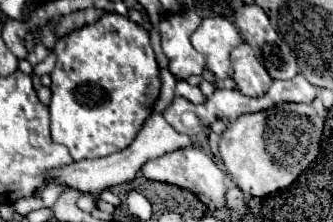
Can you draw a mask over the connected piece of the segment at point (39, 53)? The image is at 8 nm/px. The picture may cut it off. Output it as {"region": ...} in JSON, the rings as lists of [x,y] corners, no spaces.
{"region":[[[37,41],[37,43],[35,43],[35,47],[33,47],[33,51],[29,53],[27,61],[29,61],[29,63],[35,67],[37,63],[41,63],[41,61],[47,57],[47,53],[49,53],[49,51],[47,51],[47,49],[45,49],[45,47],[43,47],[43,45]]]}

